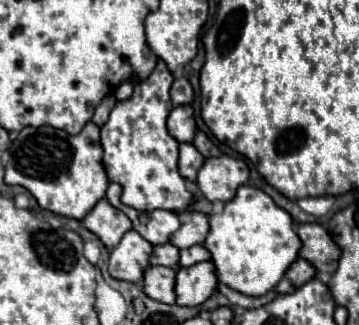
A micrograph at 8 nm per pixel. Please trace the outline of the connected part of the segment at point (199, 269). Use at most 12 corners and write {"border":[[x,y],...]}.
{"border":[[211,261],[175,273],[177,305],[201,305],[215,291]]}

